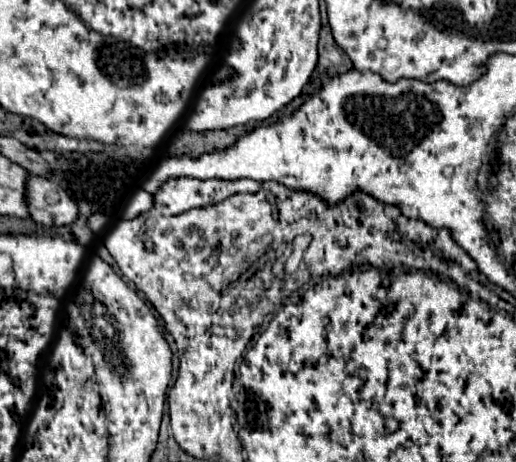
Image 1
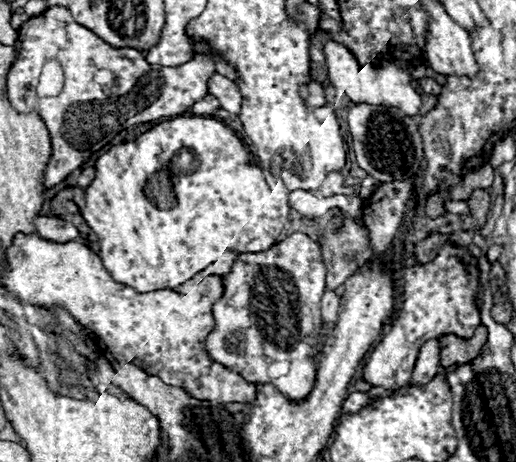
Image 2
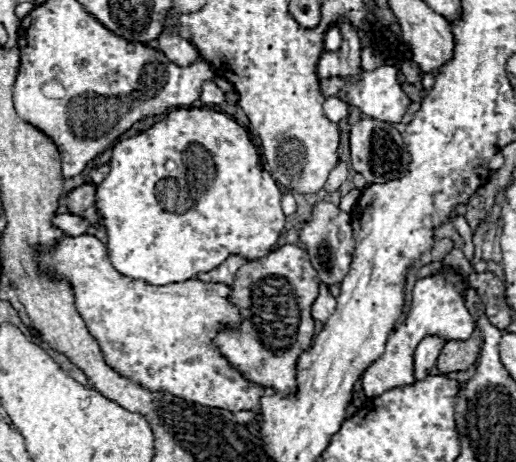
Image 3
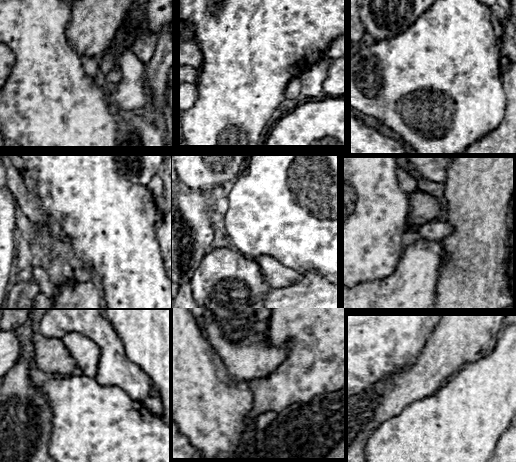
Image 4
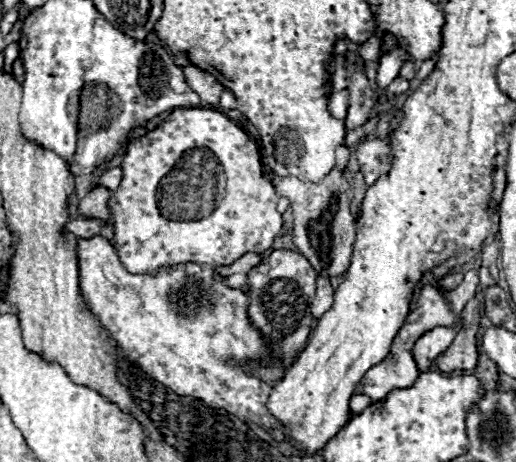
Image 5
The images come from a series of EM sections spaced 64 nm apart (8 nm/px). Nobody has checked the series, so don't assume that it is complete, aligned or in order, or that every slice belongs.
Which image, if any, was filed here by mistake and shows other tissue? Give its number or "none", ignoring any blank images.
1

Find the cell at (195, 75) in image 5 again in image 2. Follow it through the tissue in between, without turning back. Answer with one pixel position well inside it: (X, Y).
(208, 105)

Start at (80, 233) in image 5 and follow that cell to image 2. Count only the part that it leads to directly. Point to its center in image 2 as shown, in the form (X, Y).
(51, 229)

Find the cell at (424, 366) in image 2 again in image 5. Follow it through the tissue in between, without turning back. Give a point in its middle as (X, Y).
(434, 343)

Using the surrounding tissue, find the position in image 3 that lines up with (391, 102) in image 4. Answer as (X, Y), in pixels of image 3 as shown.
(130, 103)

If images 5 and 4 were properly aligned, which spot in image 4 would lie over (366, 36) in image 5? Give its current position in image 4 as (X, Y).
(149, 27)

